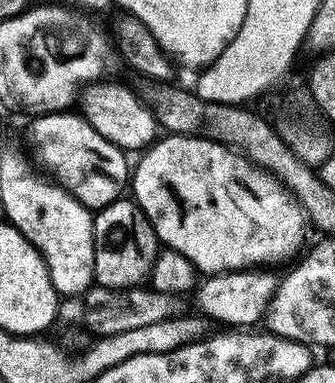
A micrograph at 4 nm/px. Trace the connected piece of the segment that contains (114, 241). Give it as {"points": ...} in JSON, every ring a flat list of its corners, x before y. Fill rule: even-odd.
{"points":[[121,199,99,210,92,218,94,227,95,284,104,289,135,289,151,278,161,244,154,227,132,199]]}

